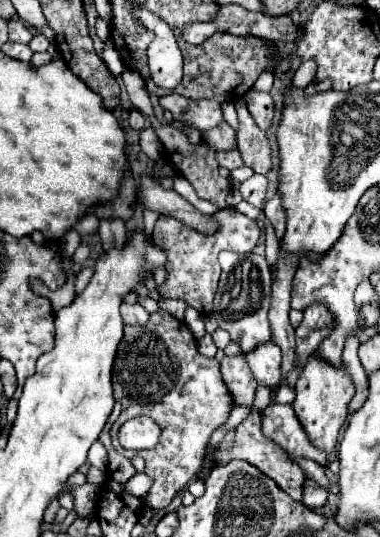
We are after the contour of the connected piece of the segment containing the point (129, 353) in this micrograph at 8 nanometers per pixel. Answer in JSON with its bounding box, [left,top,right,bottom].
[111,311,233,509]

